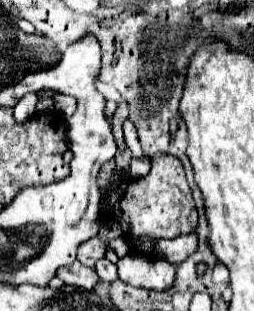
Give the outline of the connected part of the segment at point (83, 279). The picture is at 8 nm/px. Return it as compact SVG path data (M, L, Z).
M73 261L71 265L65 265L65 267L57 269L57 277L67 285L77 285L77 287L87 289L87 291L91 291L99 281L95 269L85 267L79 261Z

